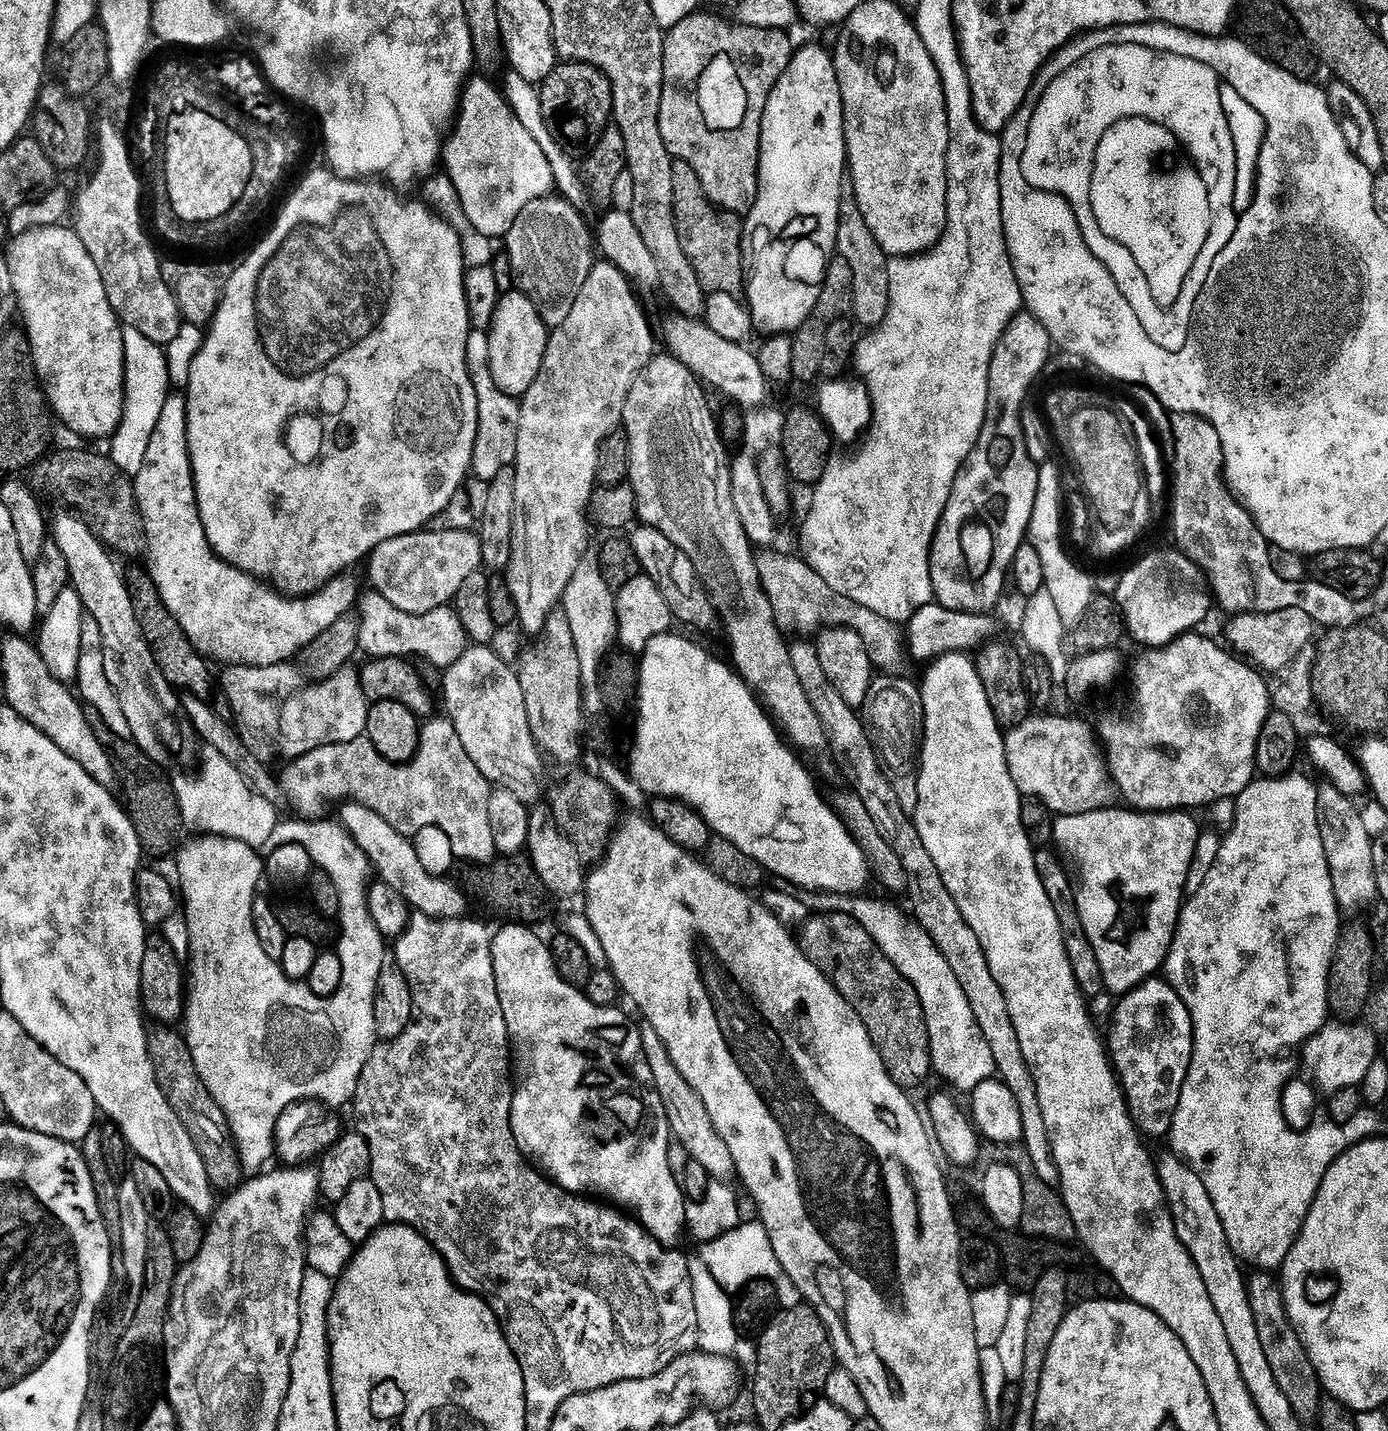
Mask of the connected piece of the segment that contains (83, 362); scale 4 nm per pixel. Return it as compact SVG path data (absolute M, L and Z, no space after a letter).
M68 226L36 228L32 232L21 235L12 241L12 252L10 259L17 264L17 272L20 272L21 287L24 288L28 297L28 307L31 308L32 324L35 325L39 343L40 367L49 371L49 375L54 379L56 387L55 415L60 416L76 432L81 432L84 436L105 436L111 438L116 435L116 427L122 422L124 417L124 328L119 316L116 315L114 306L108 297L108 287L104 281L104 273L100 271L99 262L90 254L90 250L82 242L82 238L76 233L75 227Z

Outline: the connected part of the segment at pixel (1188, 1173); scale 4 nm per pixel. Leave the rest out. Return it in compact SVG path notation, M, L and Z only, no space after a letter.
M1176 1154L1171 1155L1159 1157L1156 1172L1160 1176L1178 1238L1182 1246L1186 1246L1190 1258L1194 1258L1194 1266L1198 1266L1202 1282L1206 1282L1210 1302L1214 1302L1214 1310L1218 1310L1218 1318L1222 1318L1226 1336L1252 1336L1254 1310L1250 1310L1248 1282L1246 1272L1243 1272L1245 1269L1232 1253L1222 1218L1218 1218L1218 1210L1215 1209L1202 1178L1187 1160Z

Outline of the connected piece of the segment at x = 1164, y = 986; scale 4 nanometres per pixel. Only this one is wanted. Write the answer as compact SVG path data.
M1164 978L1146 980L1132 992L1123 993L1119 1000L1120 1005L1112 1016L1112 1040L1120 1055L1119 1067L1122 1069L1122 1080L1130 1097L1131 1107L1137 1113L1141 1112L1138 1120L1145 1133L1148 1131L1152 1136L1167 1137L1172 1131L1174 1114L1188 1081L1188 1071L1192 1069L1192 1056L1196 1053L1196 1031L1192 1025L1192 1015L1186 1002Z

